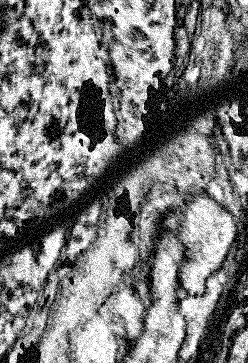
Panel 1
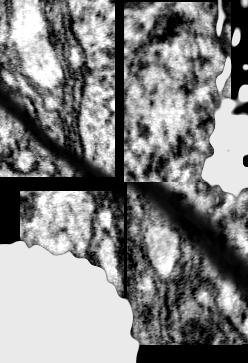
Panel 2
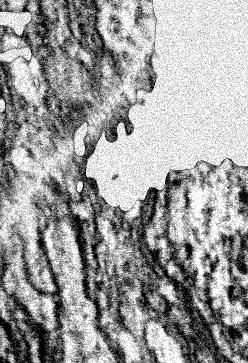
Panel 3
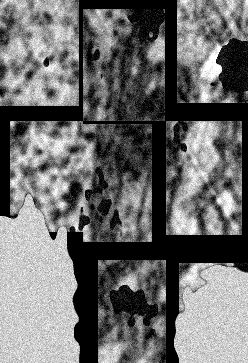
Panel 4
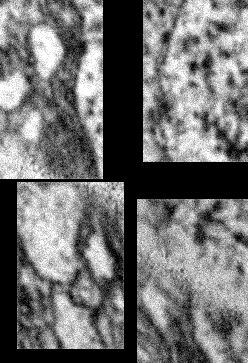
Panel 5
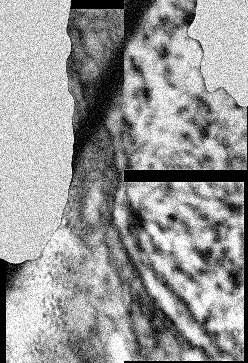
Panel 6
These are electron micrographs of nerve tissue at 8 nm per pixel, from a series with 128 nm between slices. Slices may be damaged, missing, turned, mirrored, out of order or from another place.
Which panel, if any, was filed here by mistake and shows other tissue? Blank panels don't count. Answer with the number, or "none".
none

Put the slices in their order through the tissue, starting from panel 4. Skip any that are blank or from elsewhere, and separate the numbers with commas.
4, 3, 1, 6, 5, 2

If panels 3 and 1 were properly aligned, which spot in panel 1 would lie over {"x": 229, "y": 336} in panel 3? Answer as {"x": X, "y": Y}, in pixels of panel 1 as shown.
{"x": 22, "y": 326}

